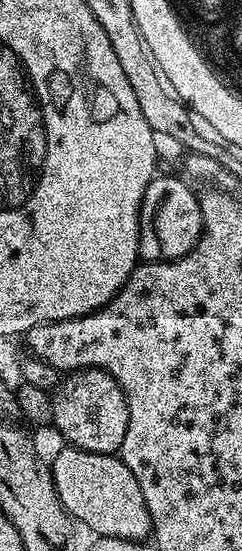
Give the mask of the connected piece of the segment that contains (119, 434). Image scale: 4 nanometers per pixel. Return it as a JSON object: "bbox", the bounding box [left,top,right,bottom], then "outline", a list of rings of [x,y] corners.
{"bbox":[52,370,128,454],"outline":[[[76,370],[67,373],[52,394],[53,429],[58,429],[69,445],[101,454],[118,454],[126,443],[128,404],[120,384],[103,370]]]}

